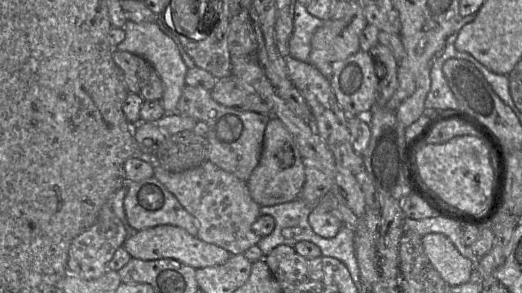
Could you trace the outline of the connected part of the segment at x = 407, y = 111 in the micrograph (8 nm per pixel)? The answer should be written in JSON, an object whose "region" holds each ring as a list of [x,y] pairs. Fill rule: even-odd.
{"region":[[[428,65],[417,79],[414,93],[396,111],[396,117],[405,128],[417,121],[425,110],[425,100],[431,88],[431,65]]]}

